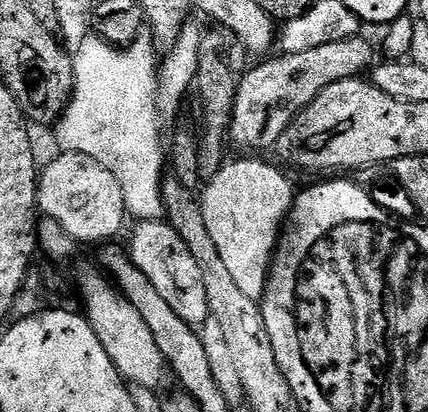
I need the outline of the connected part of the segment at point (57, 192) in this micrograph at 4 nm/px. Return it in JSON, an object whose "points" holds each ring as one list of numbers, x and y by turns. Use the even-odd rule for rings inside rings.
{"points":[[62,153,56,154,57,158,50,163,49,166,42,168,39,173,39,180,37,182,37,209,40,212,45,212,44,216,50,221,54,221,56,225,62,228,62,231,67,234,68,237,72,237,74,242,81,243,81,241,105,241,101,243,109,243,113,236,121,229,121,224,127,221,127,214,125,212,125,200,123,199,123,191,119,187,117,182,117,175,111,173,103,168,99,163,95,163,95,159,91,159,87,155,79,155,78,153]]}

